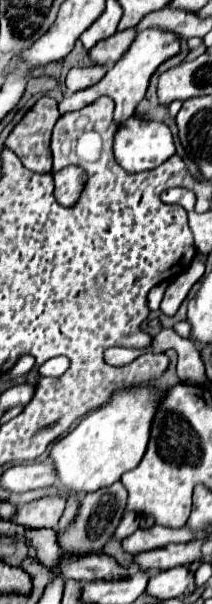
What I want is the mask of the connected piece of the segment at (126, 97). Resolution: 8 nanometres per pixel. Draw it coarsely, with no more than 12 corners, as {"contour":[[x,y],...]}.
{"contour":[[160,27],[136,35],[96,85],[66,95],[60,115],[110,97],[124,123],[154,71],[180,53],[180,37]]}

